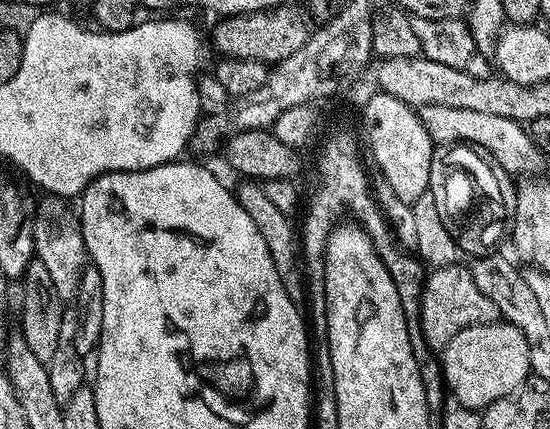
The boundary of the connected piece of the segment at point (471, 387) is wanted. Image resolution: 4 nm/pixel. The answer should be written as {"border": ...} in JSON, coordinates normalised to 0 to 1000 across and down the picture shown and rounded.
{"border":[[[913,744],[900,753],[878,753],[864,762],[849,762],[813,800],[813,809],[800,825],[802,865],[809,874],[809,893],[815,914],[842,949],[856,949],[869,958],[880,958],[907,930],[927,925],[965,876],[962,839],[958,837],[958,790],[951,790],[951,772],[944,762],[925,755]]]}

